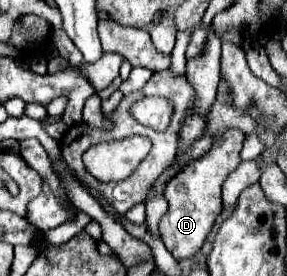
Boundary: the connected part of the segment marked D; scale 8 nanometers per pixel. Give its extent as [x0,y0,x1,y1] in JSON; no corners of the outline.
[160,154,238,260]

